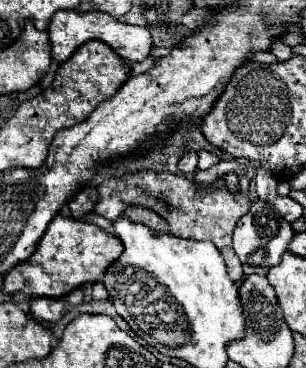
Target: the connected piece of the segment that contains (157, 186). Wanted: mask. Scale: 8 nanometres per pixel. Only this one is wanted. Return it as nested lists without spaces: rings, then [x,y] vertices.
[[[139,171],[133,175],[125,175],[125,179],[109,179],[99,187],[99,203],[95,205],[95,213],[115,221],[123,215],[123,211],[131,205],[147,207],[155,213],[159,213],[169,225],[171,235],[183,237],[183,239],[207,239],[215,243],[215,247],[221,251],[229,275],[233,275],[233,281],[239,281],[243,277],[241,263],[231,247],[231,237],[235,223],[249,211],[251,201],[241,191],[231,193],[225,189],[199,189],[195,183],[181,175],[171,173],[153,173],[153,171]]]

